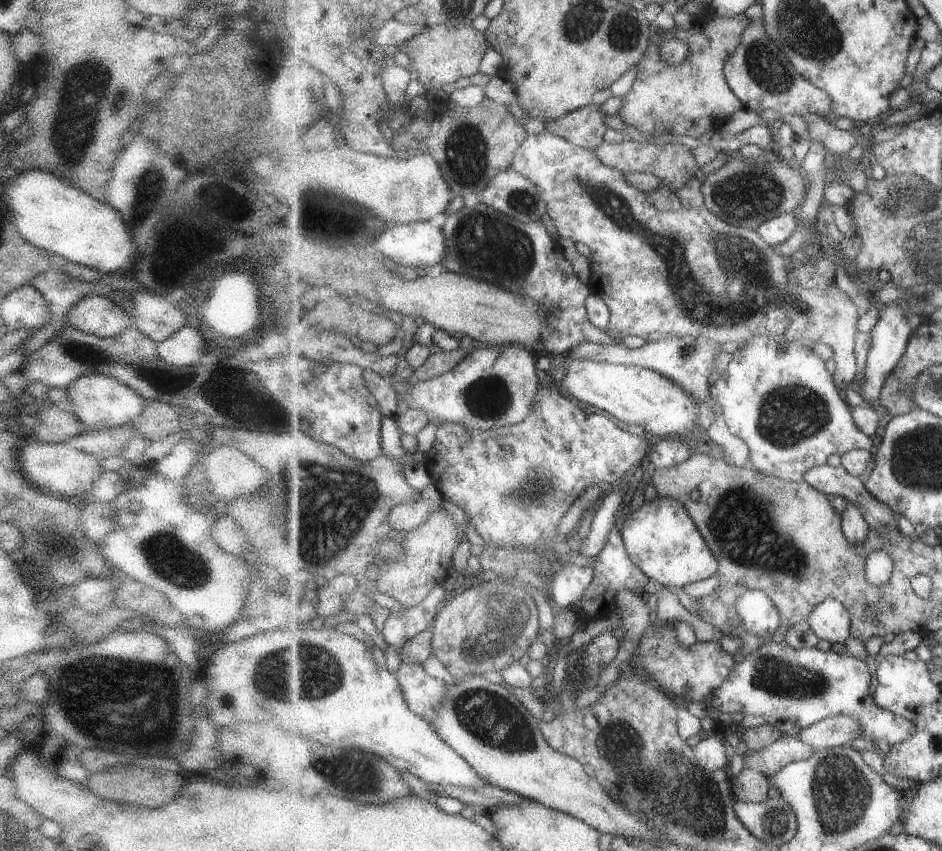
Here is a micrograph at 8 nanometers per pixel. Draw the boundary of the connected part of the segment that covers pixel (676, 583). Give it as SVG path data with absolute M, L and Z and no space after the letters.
M657 496L626 517L622 537L627 554L650 578L664 587L681 587L713 577L720 567L706 538L677 499Z

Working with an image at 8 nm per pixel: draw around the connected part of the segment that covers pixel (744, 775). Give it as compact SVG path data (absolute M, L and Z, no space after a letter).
M745 767L741 773L733 777L735 794L739 801L766 801L772 784L763 772Z

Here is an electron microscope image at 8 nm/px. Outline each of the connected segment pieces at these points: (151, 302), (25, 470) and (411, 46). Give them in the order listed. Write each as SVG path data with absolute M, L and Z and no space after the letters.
M139 288L128 295L132 300L132 324L156 345L185 325L181 310L163 296Z
M68 443L27 444L18 454L21 454L22 474L29 480L37 482L41 488L59 492L59 495L81 496L84 494L88 497L92 486L104 471L98 458Z
M437 25L434 27L427 27L423 29L423 34L418 34L411 38L411 42L407 41L402 49L411 60L411 68L417 72L413 74L419 82L425 86L425 90L432 88L449 89L453 85L455 80L467 78L473 76L479 72L479 64L483 60L483 56L487 54L489 50L490 42L487 38L486 31L477 31L472 25Z

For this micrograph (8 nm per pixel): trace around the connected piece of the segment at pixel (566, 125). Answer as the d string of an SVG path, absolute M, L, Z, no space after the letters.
M592 102L557 121L545 121L545 130L574 145L594 151L604 143L603 136L609 130L605 124L608 116Z

